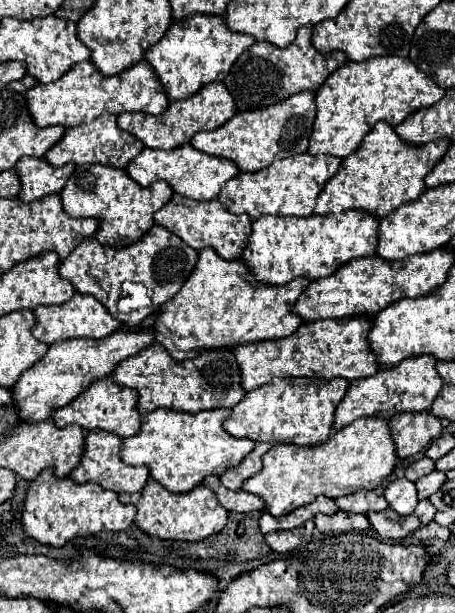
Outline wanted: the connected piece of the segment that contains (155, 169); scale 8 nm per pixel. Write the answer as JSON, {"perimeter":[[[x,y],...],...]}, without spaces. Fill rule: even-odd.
{"perimeter":[[[186,144],[186,146],[178,146],[174,150],[144,148],[126,166],[126,172],[140,186],[150,186],[156,180],[164,180],[164,182],[168,182],[174,188],[174,192],[184,194],[186,198],[192,198],[192,200],[212,200],[212,198],[216,198],[218,190],[230,178],[234,178],[240,170],[238,170],[238,166],[234,166],[234,162],[228,162],[228,160],[218,158],[218,156],[204,154],[200,150],[194,150],[192,144]]]}

